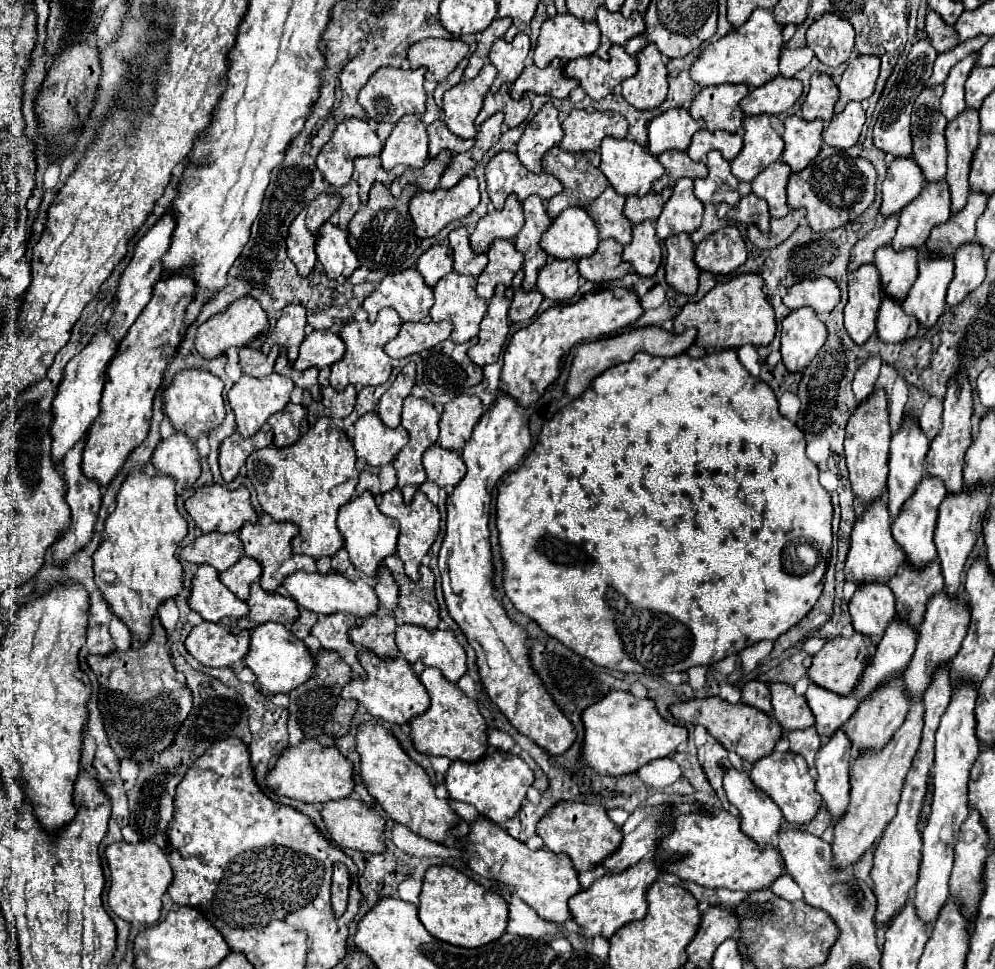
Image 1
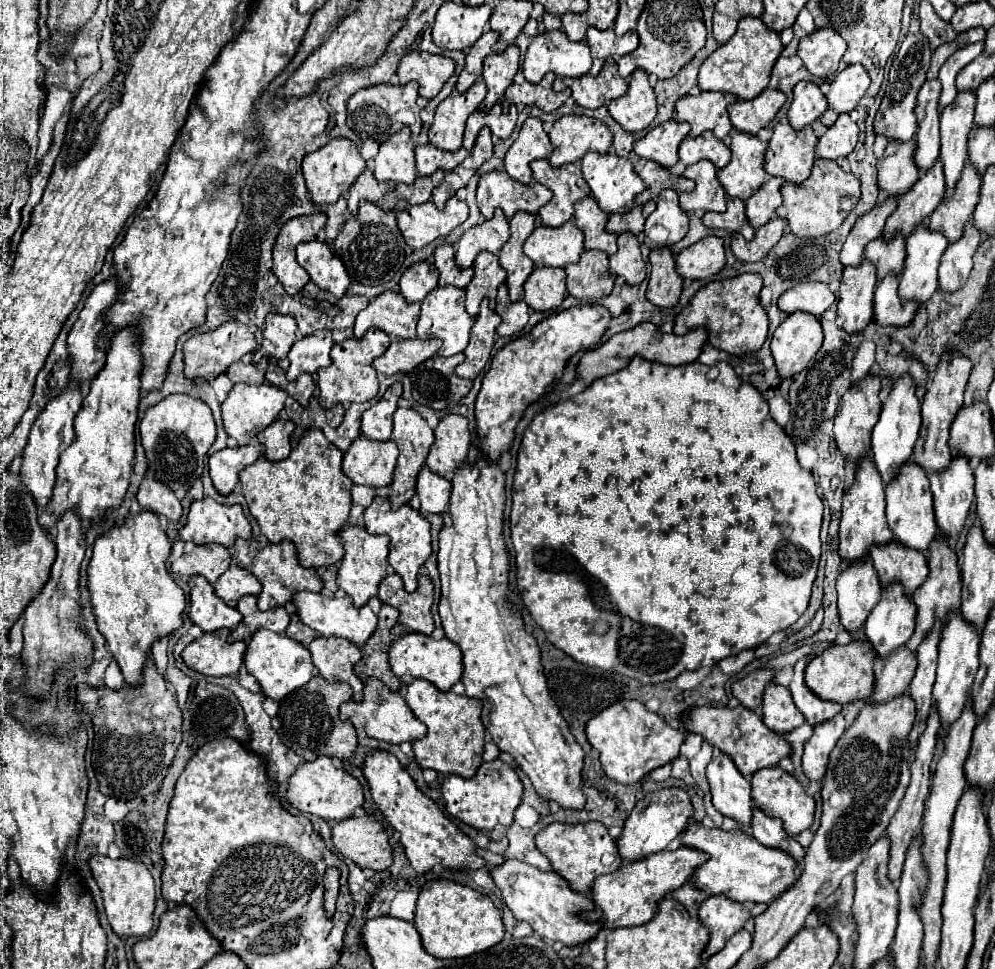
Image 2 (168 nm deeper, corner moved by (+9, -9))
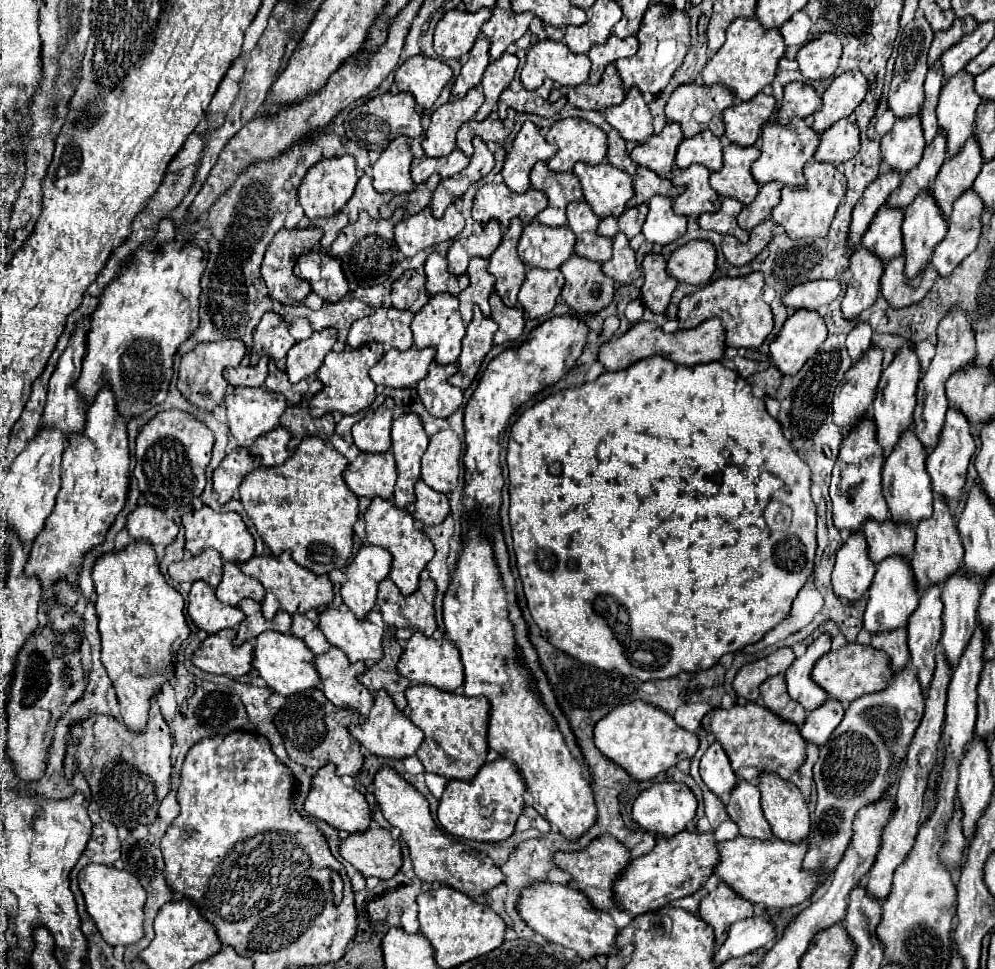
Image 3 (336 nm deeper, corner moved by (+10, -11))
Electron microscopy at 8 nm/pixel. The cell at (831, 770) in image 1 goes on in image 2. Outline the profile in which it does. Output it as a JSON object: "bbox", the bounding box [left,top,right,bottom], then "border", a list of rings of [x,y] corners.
{"bbox":[802,713,846,781],"border":[[[838,713],[838,717],[832,717],[830,721],[822,721],[822,725],[814,725],[814,733],[806,741],[802,757],[802,767],[808,779],[822,781],[828,765],[828,755],[844,731],[846,721],[842,713]]]}

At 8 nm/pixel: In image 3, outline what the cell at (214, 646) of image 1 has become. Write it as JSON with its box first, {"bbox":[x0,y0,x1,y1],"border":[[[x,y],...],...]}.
{"bbox":[193,629,253,677],"border":[[[223,629],[215,635],[209,635],[199,649],[193,653],[193,665],[205,673],[241,677],[247,675],[253,661],[253,645],[233,645],[237,631]]]}

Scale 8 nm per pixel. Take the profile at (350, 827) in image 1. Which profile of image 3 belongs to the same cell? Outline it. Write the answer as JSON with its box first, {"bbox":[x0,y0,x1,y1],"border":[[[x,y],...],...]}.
{"bbox":[339,827,401,879],"border":[[[383,827],[351,833],[341,841],[339,853],[365,877],[391,879],[401,867],[401,845]]]}

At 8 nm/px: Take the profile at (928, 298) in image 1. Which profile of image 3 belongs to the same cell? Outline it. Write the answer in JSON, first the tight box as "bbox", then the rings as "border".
{"bbox":[903,195,947,279],"border":[[[917,195],[905,209],[903,219],[903,247],[905,247],[905,275],[915,279],[931,261],[933,249],[945,239],[947,221],[943,219],[933,195]]]}

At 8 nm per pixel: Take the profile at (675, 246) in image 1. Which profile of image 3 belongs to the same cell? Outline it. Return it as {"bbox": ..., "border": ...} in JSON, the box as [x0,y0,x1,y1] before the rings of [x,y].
{"bbox":[641,253,679,313],"border":[[[649,253],[643,259],[643,271],[645,271],[645,283],[641,287],[641,297],[643,303],[653,311],[653,313],[665,313],[671,293],[679,285],[675,277],[671,277],[667,271],[667,261],[661,253]]]}

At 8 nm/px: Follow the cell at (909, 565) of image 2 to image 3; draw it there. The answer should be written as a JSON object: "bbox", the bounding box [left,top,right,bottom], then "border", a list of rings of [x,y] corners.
{"bbox":[863,523,915,563],"border":[[[865,523],[863,535],[869,543],[869,559],[881,563],[887,557],[903,557],[911,561],[915,555],[915,529],[897,527],[897,523]]]}

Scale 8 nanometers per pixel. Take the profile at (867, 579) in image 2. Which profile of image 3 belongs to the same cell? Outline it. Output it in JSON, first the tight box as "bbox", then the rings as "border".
{"bbox":[831,533,875,603],"border":[[[863,533],[849,535],[847,543],[837,551],[831,585],[837,597],[855,603],[863,599],[875,577],[875,563],[867,557],[867,543]]]}

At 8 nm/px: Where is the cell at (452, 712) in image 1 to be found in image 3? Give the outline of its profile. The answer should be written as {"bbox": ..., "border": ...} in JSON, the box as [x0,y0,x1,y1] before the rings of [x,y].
{"bbox":[405,685,489,781],"border":[[[411,685],[405,691],[405,697],[411,709],[411,721],[425,733],[425,741],[417,751],[425,771],[447,779],[471,781],[487,757],[489,701],[485,697],[447,693],[431,685]]]}

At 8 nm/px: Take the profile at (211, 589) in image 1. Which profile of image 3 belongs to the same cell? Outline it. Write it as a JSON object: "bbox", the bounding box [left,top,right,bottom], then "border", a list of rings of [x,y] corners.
{"bbox":[187,581,245,635],"border":[[[195,581],[189,591],[187,613],[199,629],[205,629],[209,635],[221,629],[235,629],[245,619],[239,607],[231,607],[221,603],[215,597],[215,591],[205,581]]]}

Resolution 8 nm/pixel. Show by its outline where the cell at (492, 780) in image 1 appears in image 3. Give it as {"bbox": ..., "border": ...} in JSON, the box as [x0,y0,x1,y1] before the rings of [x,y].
{"bbox":[437,759,525,841],"border":[[[497,759],[493,763],[485,763],[471,781],[449,781],[439,801],[437,819],[457,837],[475,841],[503,841],[513,833],[515,821],[525,807],[523,793],[525,783],[519,777],[515,763],[509,759]]]}

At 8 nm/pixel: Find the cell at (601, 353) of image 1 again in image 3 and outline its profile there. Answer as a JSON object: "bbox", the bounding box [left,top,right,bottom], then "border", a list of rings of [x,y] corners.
{"bbox":[597,319,725,371],"border":[[[709,319],[701,325],[697,325],[695,329],[687,329],[687,331],[679,329],[675,333],[663,333],[657,323],[639,321],[621,337],[617,337],[609,343],[603,343],[599,347],[597,361],[605,367],[605,371],[625,369],[625,367],[629,367],[641,359],[653,357],[653,355],[661,355],[679,365],[697,365],[697,363],[705,363],[705,361],[721,361],[723,351],[725,351],[725,331],[723,331],[723,325],[719,319]]]}

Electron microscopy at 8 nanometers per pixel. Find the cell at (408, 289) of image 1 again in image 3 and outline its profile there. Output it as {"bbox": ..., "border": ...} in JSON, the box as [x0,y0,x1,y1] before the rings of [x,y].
{"bbox":[347,307,413,351],"border":[[[395,307],[373,309],[371,315],[357,319],[357,323],[353,323],[347,337],[347,345],[355,349],[367,341],[377,341],[387,347],[405,351],[413,345],[411,321],[413,313],[409,311],[399,311]]]}

